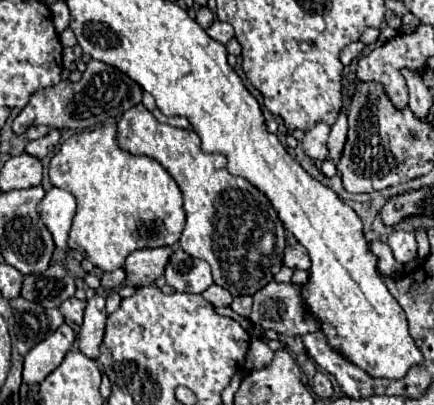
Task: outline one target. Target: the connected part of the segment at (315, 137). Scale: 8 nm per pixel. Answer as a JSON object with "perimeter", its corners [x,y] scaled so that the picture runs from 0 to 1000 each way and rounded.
{"perimeter":[[[728,306],[719,321],[705,326],[696,360],[700,375],[719,390],[719,395],[751,395],[756,390],[756,331],[760,331],[760,311],[756,306]]]}

